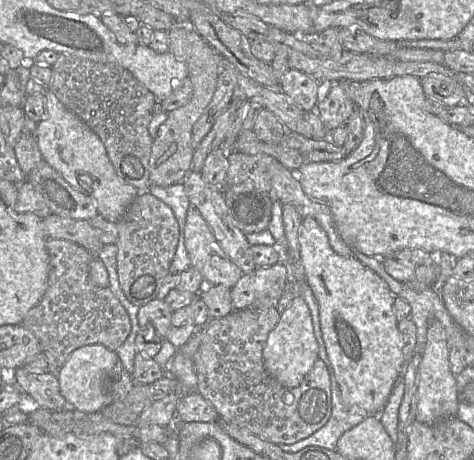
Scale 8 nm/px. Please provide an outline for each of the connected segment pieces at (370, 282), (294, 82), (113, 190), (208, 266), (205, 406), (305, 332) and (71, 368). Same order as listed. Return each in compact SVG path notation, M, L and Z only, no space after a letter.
M312 217L303 218L299 229L299 261L304 269L306 283L319 305L322 337L341 399L350 411L366 416L378 416L392 393L403 364L402 341L397 328L394 309L395 295L387 283L354 255L344 257L330 246L326 232Z
M288 69L282 76L279 89L303 111L314 111L318 103L318 82L296 69Z
M47 87L44 90L45 115L37 123L34 137L45 160L75 190L90 197L101 216L118 223L138 195L136 188L126 184L111 164L103 143L74 112L65 107Z
M191 206L187 211L184 237L191 266L201 273L206 284L232 289L243 272L227 257L209 225Z
M192 391L179 399L176 406L176 422L217 423L218 421L217 410L199 393Z
M295 297L280 314L276 327L269 333L263 348L263 364L268 375L286 388L295 388L304 380L318 358L318 343L312 317L304 299Z
M92 344L74 350L56 374L60 393L69 407L85 413L101 411L112 403L107 383L113 369L121 363L117 353L103 345Z

